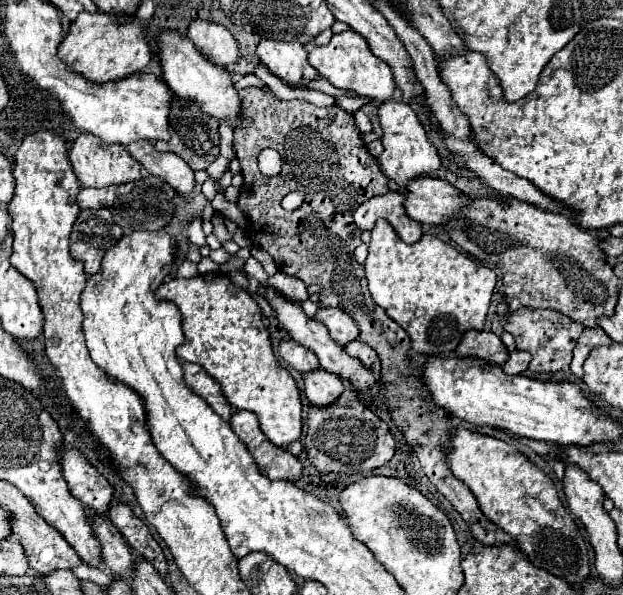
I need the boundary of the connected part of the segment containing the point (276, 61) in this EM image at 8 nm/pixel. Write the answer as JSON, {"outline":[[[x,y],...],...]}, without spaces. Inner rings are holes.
{"outline":[[[260,39],[256,53],[260,61],[286,83],[300,87],[304,79],[316,79],[318,71],[308,63],[308,51],[302,43]]]}

